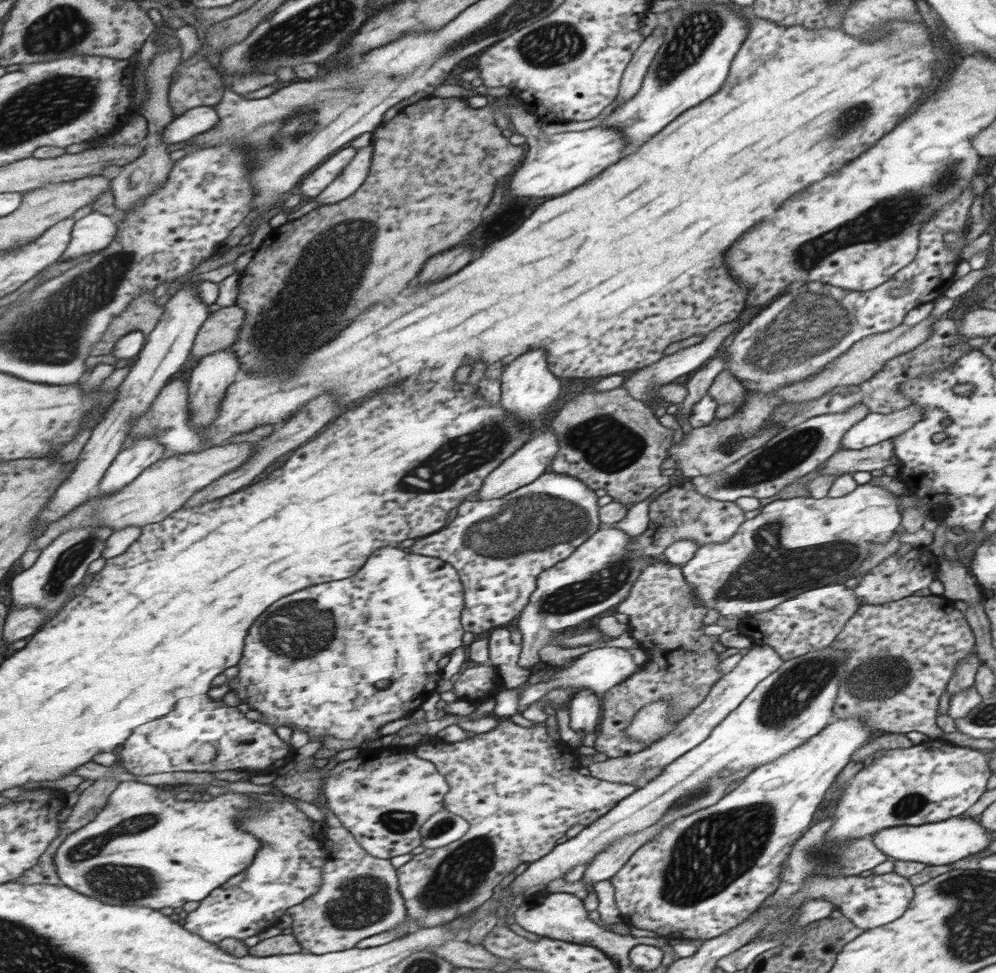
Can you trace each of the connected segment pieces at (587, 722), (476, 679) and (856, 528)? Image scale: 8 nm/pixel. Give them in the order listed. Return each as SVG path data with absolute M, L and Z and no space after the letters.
M580 689L567 705L570 711L570 728L583 737L597 730L602 704L602 697L592 689Z
M468 661L465 662L461 672L453 683L453 691L460 701L479 705L493 698L495 690L501 686L502 679L493 665L484 666L482 663Z
M869 483L857 487L840 498L796 497L763 503L761 512L746 520L730 537L728 543L700 546L695 555L683 566L685 581L693 588L695 600L707 610L718 610L728 618L744 617L771 611L781 602L790 600L813 588L843 582L866 560L874 545L887 543L901 525L901 513L893 492Z

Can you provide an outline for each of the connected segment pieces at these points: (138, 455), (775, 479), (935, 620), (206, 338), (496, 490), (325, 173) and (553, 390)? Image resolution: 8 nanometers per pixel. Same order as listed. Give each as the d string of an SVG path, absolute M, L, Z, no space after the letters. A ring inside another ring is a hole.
M148 438L122 452L114 466L108 470L101 486L96 491L96 497L109 497L134 482L144 471L151 468L166 457L166 448L156 438Z
M856 403L850 411L823 413L780 431L772 440L768 440L758 450L738 462L730 464L724 472L710 474L706 478L696 477L691 480L695 489L714 500L735 502L737 498L754 497L761 500L778 495L790 483L814 472L828 459L841 450L841 443L847 432L867 418L871 412L864 403Z
M910 595L894 602L887 602L879 605L862 605L856 614L844 625L838 638L834 640L830 645L833 649L844 649L847 652L847 666L844 669L844 677L841 685L839 686L838 702L835 703L834 711L838 719L853 719L856 717L860 719L867 727L872 727L874 730L878 730L879 733L898 733L906 734L907 732L921 732L931 739L936 739L940 742L940 738L944 736L945 732L936 726L936 710L938 710L938 698L942 696L940 692L946 690L946 684L950 684L951 680L955 678L957 671L959 670L958 664L968 660L972 648L974 648L974 636L968 622L964 620L962 612L958 612L953 602L950 602L948 597L942 598L942 595L928 595L928 596L915 596Z
M237 304L211 313L198 335L193 354L203 359L220 350L230 349L239 339L246 322L247 309Z
M552 430L544 432L544 434L536 434L526 443L526 446L520 448L520 451L514 453L503 464L500 464L496 471L492 471L490 475L484 479L483 487L474 496L476 500L492 500L503 497L508 493L514 492L519 488L526 487L527 484L534 483L543 473L549 472L551 464L556 456L559 455L559 438Z
M348 146L336 153L328 162L323 163L318 170L308 176L301 183L301 191L304 195L316 198L323 195L325 191L335 182L359 153L357 148Z
M546 350L528 352L528 356L520 356L516 364L512 362L501 368L500 381L502 400L499 405L506 409L508 414L515 416L518 422L536 420L542 412L552 407L552 402L560 396L560 388L562 388L562 382L546 364Z

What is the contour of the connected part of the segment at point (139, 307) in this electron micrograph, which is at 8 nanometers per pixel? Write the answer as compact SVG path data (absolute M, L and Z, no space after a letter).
M146 291L131 304L126 312L114 320L116 324L112 324L112 332L107 332L104 344L96 348L94 356L112 354L112 350L116 348L116 342L130 332L142 331L147 335L152 334L163 319L165 309L166 307L158 304L154 291Z

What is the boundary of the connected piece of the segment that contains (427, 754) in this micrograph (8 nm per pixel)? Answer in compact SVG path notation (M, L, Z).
M503 719L489 732L481 734L476 733L474 737L468 737L464 741L452 743L433 739L426 744L418 744L412 749L412 752L414 752L417 757L423 757L424 760L432 761L438 767L439 771L443 773L450 783L450 790L447 792L446 801L444 802L445 808L451 813L465 818L469 824L468 832L466 832L462 838L440 848L425 849L422 853L414 855L410 861L399 868L400 892L403 893L404 900L407 901L408 917L411 921L416 921L418 923L420 930L422 930L422 927L452 927L450 924L456 922L456 920L474 919L479 908L483 907L485 903L488 903L488 900L492 899L492 888L502 880L502 876L510 874L512 868L520 866L523 862L531 863L546 856L546 854L557 845L556 840L562 838L565 832L568 832L572 826L576 826L576 824L582 824L582 826L592 824L597 818L604 816L604 814L611 811L621 800L624 800L627 796L630 796L630 794L636 792L641 787L641 783L620 784L619 782L600 780L598 777L590 775L584 776L578 774L578 772L574 770L574 768L578 766L574 752L572 752L570 748L568 748L568 752L566 752L566 746L564 746L562 742L552 740L552 736L548 734L548 726L544 726L544 723L536 723L536 726L527 728L510 720Z

